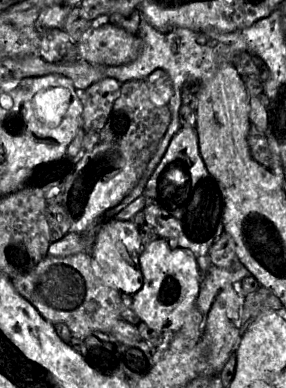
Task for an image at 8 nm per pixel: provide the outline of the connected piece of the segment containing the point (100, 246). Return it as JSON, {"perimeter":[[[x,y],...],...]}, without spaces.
{"perimeter":[[[110,219],[99,228],[90,255],[99,278],[107,286],[133,296],[143,286],[140,255],[143,250],[138,227],[131,220]]]}

